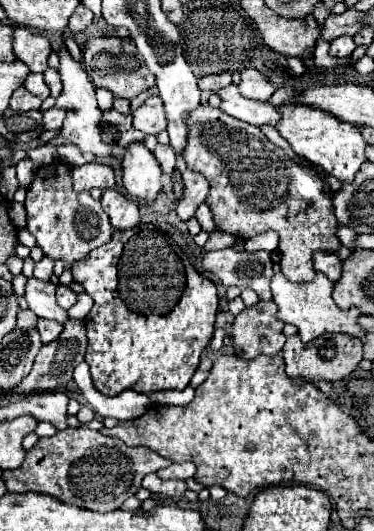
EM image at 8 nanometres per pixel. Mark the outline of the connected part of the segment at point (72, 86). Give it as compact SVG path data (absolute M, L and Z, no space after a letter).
M67 48L61 50L61 66L59 66L59 74L61 74L61 82L63 82L63 92L61 96L57 98L57 106L63 106L67 108L67 116L63 120L63 126L61 126L61 134L59 138L53 138L51 144L55 146L61 146L61 144L75 144L79 146L79 150L83 154L93 154L93 156L115 156L113 152L113 146L111 144L105 144L101 140L101 110L97 106L97 100L95 100L95 86L93 82L89 80L85 68L75 62Z

